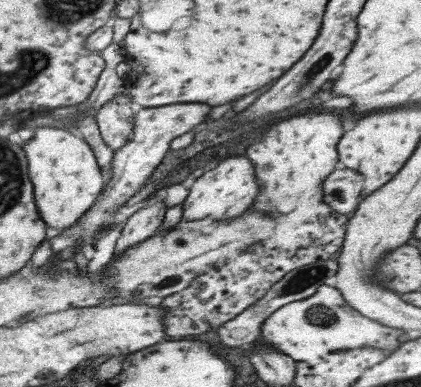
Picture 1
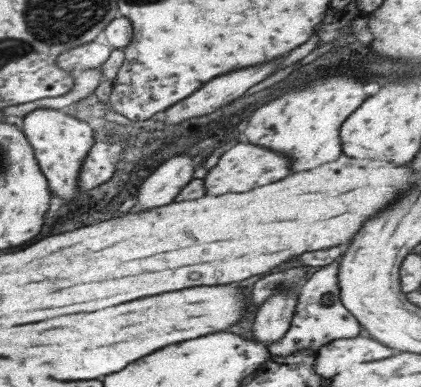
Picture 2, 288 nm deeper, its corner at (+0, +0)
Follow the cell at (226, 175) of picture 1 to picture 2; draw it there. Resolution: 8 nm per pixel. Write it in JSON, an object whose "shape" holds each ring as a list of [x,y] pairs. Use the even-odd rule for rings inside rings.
{"shape":[[[235,144],[205,174],[203,188],[205,188],[207,196],[221,196],[221,194],[227,194],[227,192],[247,192],[247,190],[253,190],[253,188],[263,186],[267,182],[277,182],[283,176],[287,176],[287,172],[289,172],[287,170],[287,158],[283,158],[281,154],[269,152],[265,148],[251,146],[251,144]]]}

